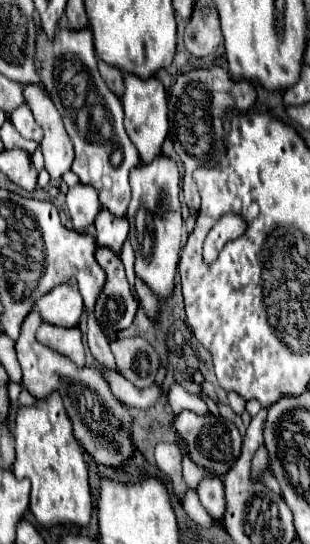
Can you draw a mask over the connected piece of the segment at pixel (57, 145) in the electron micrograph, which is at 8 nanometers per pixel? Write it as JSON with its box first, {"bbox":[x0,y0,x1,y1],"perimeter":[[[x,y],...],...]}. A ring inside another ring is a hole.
{"bbox":[23,85,73,181],"perimeter":[[[23,85],[23,95],[35,119],[43,127],[41,153],[45,159],[45,169],[53,181],[61,179],[61,175],[69,171],[73,163],[73,143],[65,131],[63,119],[39,85]]]}

